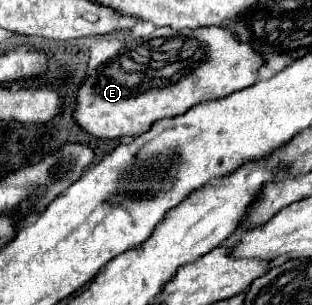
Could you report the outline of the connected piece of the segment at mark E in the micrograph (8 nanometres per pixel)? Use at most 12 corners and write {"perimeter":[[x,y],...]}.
{"perimeter":[[157,28],[85,78],[73,118],[97,138],[255,84],[235,32]]}

